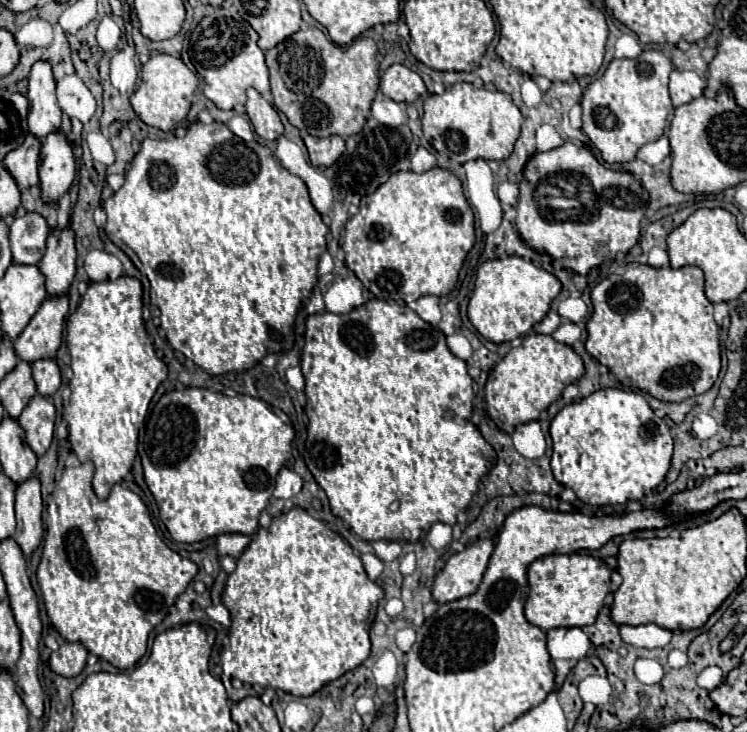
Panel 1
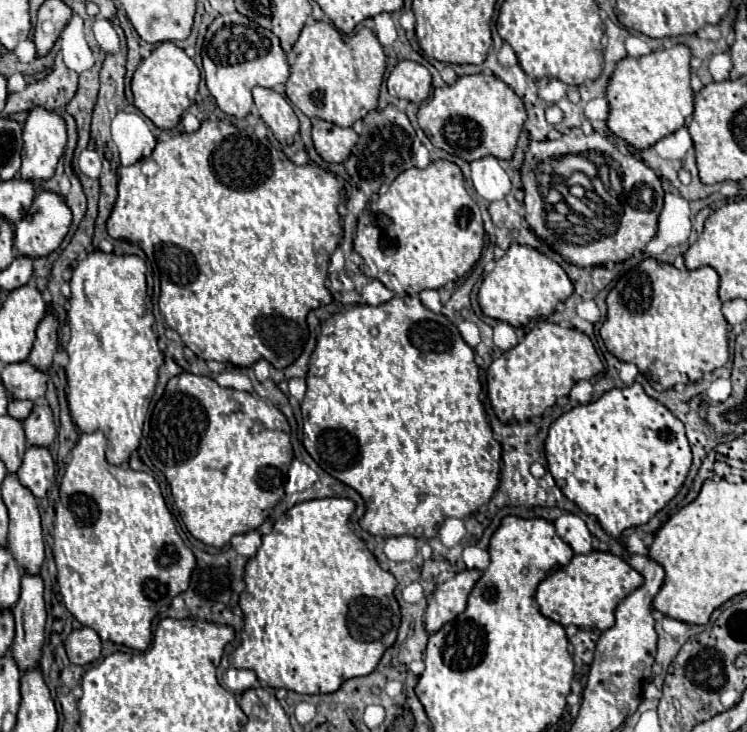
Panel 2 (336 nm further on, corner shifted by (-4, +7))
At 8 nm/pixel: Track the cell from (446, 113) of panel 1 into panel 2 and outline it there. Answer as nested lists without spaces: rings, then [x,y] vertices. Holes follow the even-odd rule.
[[[477,73],[459,77],[453,85],[435,89],[433,99],[419,107],[417,117],[419,127],[435,147],[471,163],[487,155],[509,161],[515,153],[517,137],[523,129],[527,113],[523,101],[507,83],[495,75]]]

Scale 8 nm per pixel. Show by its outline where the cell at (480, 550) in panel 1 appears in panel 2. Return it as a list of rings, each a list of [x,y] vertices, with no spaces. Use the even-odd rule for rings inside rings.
[[[465,569],[437,587],[437,591],[429,597],[429,605],[425,609],[425,629],[429,635],[437,633],[445,623],[463,613],[467,597],[479,577],[481,571]]]

